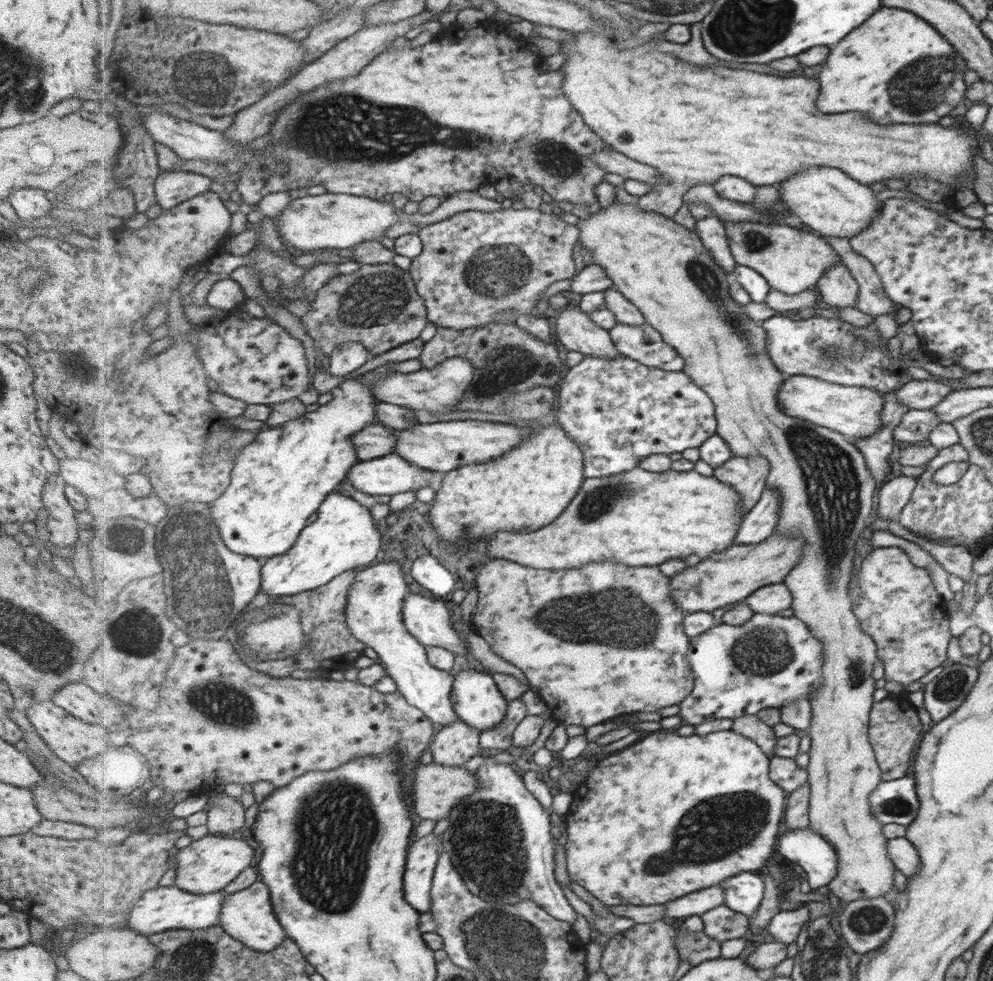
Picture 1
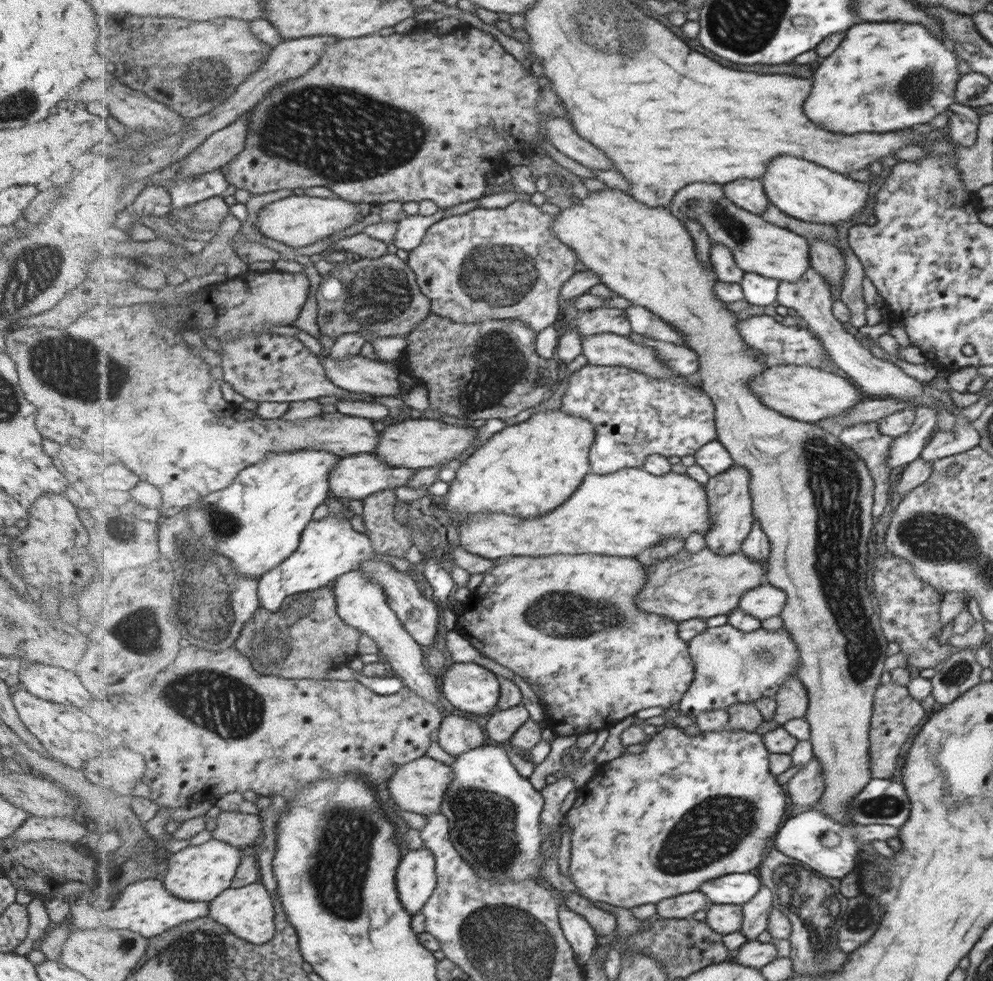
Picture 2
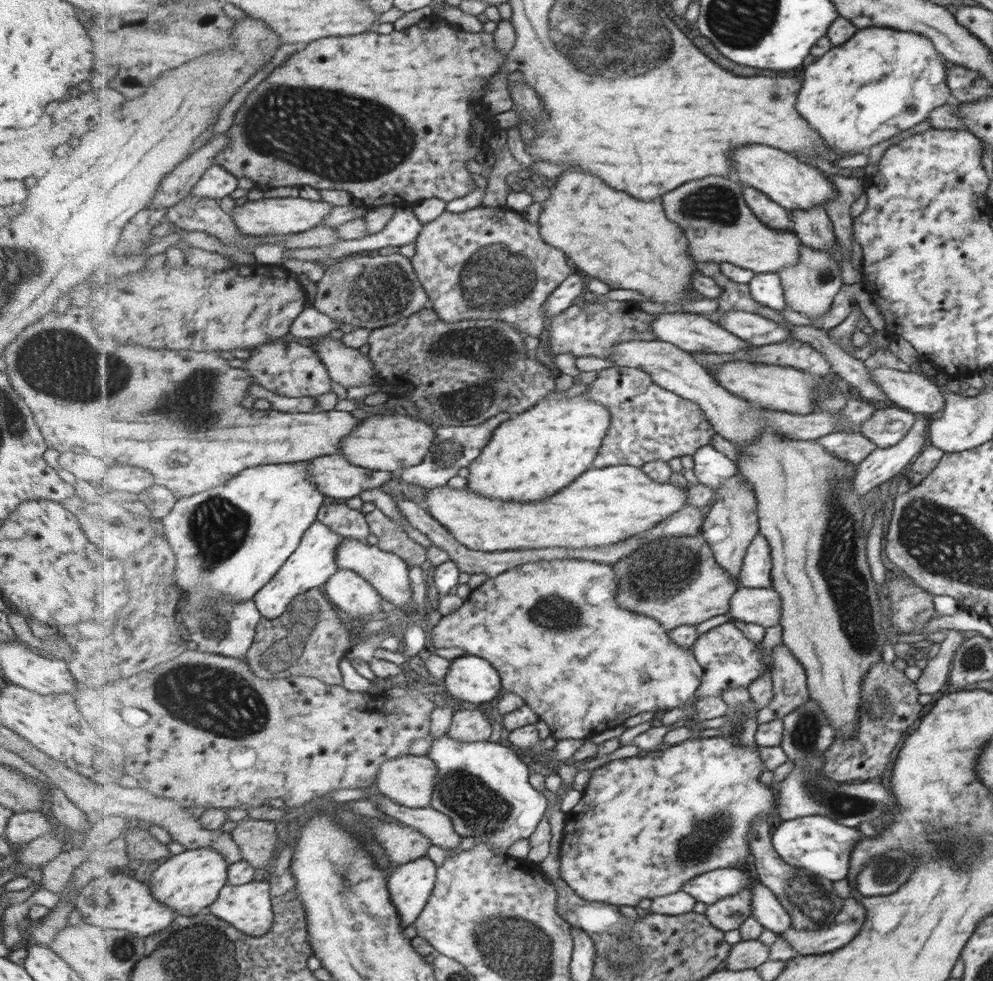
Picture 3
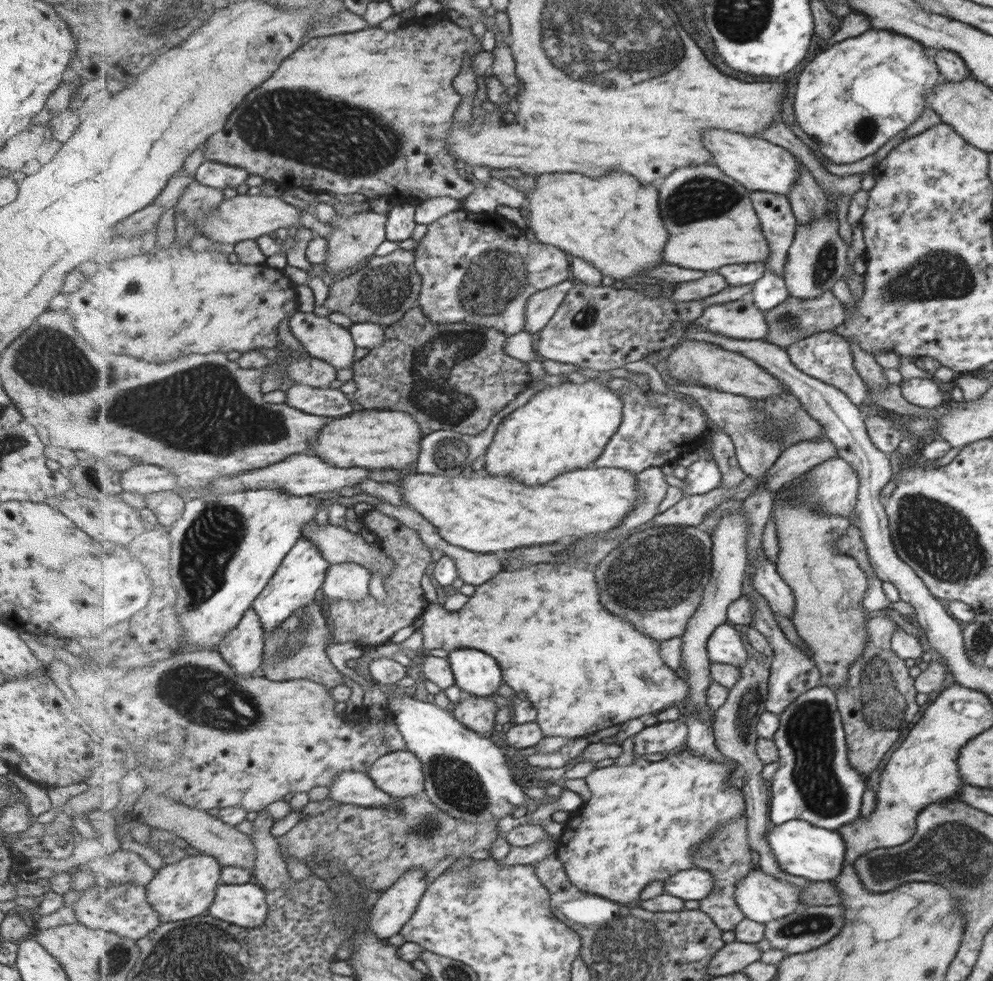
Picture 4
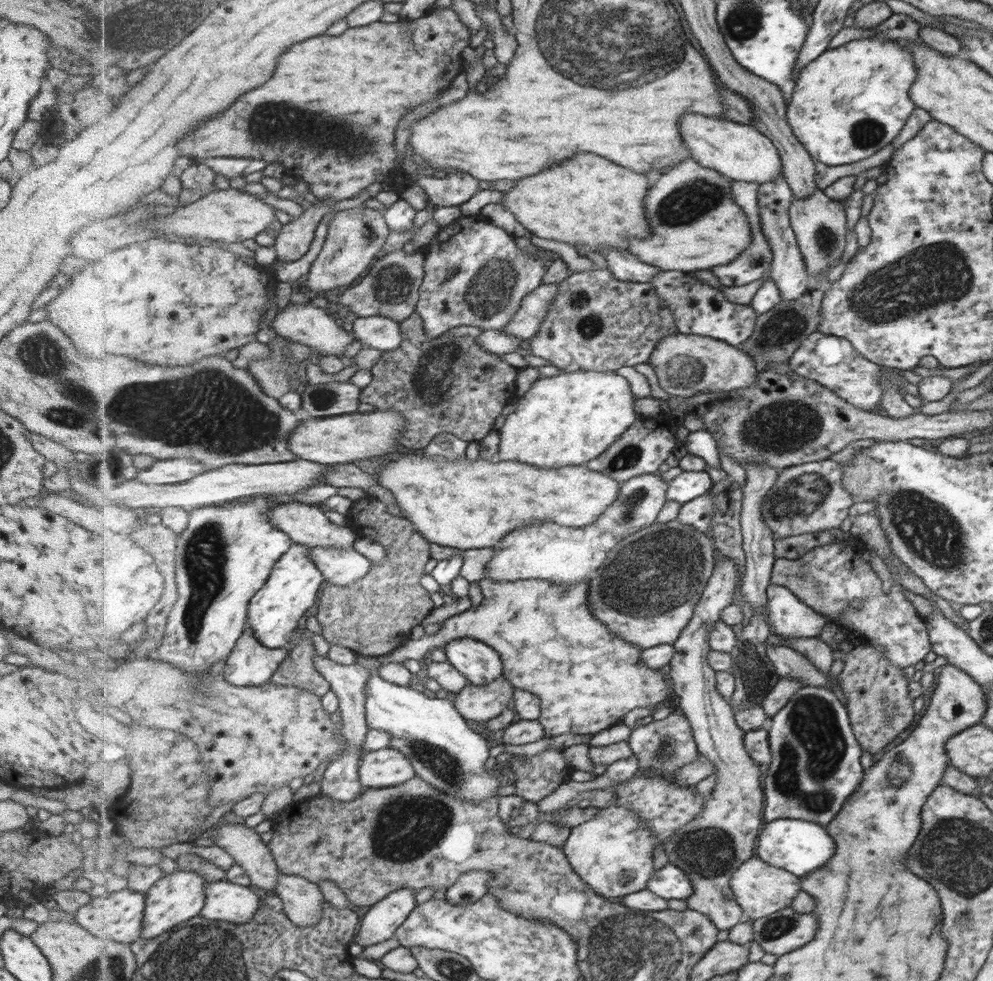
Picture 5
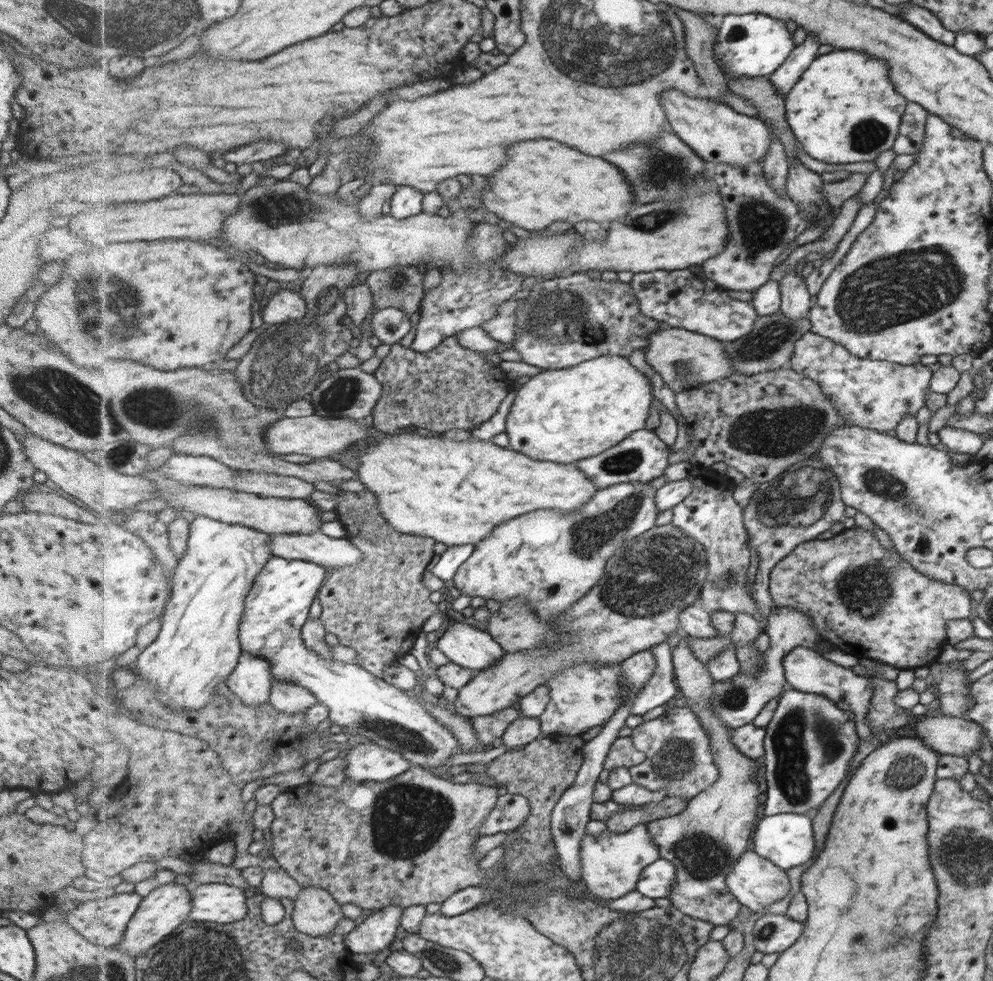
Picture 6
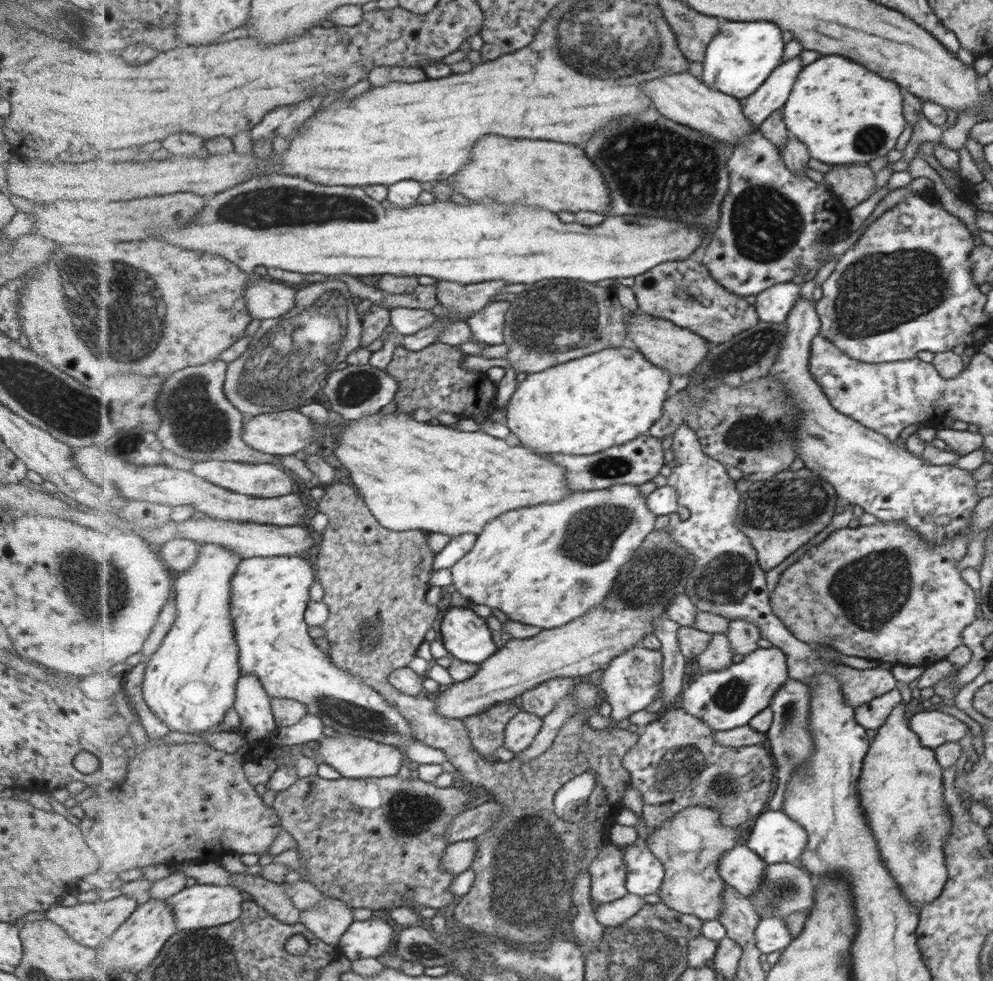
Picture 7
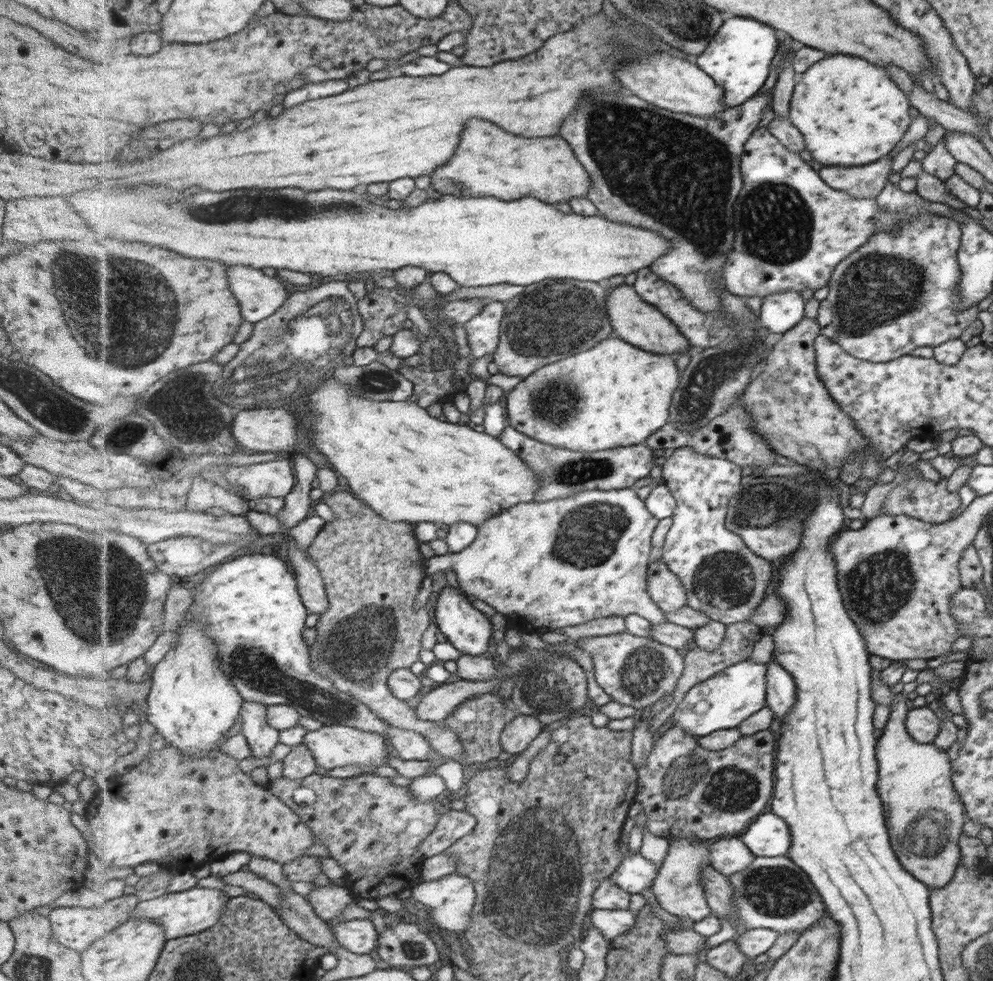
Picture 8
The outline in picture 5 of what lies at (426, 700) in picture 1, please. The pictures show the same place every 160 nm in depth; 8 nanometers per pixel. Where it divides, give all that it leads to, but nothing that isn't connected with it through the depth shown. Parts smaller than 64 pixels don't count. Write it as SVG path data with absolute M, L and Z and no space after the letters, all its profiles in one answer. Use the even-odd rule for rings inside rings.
M330 546L310 547L310 555L322 569L330 584L351 586L366 578L372 569L372 562L352 548L330 548Z

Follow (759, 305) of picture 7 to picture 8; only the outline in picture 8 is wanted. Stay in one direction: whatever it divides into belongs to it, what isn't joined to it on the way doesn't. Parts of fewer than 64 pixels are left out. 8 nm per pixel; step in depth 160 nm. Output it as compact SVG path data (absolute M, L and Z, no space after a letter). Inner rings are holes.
M793 291L764 296L759 310L761 324L769 333L783 334L804 318L803 303L801 295Z

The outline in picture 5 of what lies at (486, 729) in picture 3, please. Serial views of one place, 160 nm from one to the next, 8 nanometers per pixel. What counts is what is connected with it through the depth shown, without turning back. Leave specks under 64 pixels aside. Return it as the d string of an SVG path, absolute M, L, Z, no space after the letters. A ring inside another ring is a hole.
M503 674L495 683L469 685L457 694L456 708L467 720L486 723L507 711L517 687Z

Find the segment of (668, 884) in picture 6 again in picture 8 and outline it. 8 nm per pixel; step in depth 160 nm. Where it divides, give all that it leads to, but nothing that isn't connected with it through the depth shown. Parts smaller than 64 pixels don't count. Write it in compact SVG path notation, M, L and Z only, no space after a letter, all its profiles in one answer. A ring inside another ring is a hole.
M632 852L630 856L623 859L621 866L611 878L627 892L642 894L645 888L652 886L659 873L658 864L645 858L641 852Z

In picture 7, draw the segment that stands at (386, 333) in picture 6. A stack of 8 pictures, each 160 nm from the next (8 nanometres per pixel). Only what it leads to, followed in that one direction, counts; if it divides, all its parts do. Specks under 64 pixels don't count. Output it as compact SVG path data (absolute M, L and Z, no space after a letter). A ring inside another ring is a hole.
M393 308L391 313L391 330L398 335L413 335L425 328L437 324L438 316L431 309Z

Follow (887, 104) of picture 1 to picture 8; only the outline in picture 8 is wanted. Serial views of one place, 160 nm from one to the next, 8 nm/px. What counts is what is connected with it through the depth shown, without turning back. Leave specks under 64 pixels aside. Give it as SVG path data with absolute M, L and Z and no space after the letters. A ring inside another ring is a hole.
M829 55L798 75L790 96L788 121L801 132L807 152L823 166L875 162L885 157L907 130L907 98L883 68L857 57Z

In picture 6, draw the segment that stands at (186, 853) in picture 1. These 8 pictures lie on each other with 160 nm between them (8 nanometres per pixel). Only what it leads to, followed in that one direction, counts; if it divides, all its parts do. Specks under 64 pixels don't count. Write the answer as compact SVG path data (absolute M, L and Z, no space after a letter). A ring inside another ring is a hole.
M172 882L150 892L142 900L142 906L131 919L126 930L126 936L124 936L121 944L116 945L117 948L123 948L131 956L141 956L143 952L151 950L155 944L159 944L169 935L173 935L190 918L192 908L194 908L193 886L193 883L183 885Z

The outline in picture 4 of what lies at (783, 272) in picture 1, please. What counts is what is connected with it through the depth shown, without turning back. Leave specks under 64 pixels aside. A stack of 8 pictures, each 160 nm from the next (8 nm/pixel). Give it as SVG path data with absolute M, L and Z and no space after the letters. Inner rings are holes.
M681 168L657 187L663 221L670 232L669 243L663 251L663 263L717 272L721 267L731 264L767 261L770 248L751 201L751 192L723 172L722 168Z

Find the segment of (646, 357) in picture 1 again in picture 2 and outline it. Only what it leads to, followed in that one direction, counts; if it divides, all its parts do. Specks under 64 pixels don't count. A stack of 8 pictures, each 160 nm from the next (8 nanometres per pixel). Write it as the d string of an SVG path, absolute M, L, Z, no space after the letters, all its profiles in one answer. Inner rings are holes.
M631 333L628 336L631 340L650 346L657 351L658 358L673 370L684 376L696 375L699 370L699 355L692 349L685 345L681 346L675 343L658 341L654 338L647 338L646 336Z

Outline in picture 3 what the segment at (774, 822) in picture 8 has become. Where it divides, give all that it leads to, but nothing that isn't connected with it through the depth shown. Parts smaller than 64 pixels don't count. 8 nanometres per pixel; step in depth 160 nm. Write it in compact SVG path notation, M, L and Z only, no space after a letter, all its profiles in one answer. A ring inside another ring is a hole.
M811 815L781 821L770 835L770 841L783 862L797 867L797 871L805 869L833 883L845 879L851 851L860 836L857 827L839 824L826 816Z

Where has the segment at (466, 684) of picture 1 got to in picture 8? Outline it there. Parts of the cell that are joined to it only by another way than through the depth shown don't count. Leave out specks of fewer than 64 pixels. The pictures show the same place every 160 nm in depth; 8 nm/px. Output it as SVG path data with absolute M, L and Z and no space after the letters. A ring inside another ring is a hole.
M448 585L441 591L435 610L436 622L447 640L460 650L464 655L481 656L489 650L493 626L489 621L490 617L485 616L481 610L475 609L475 606L459 589L449 587Z

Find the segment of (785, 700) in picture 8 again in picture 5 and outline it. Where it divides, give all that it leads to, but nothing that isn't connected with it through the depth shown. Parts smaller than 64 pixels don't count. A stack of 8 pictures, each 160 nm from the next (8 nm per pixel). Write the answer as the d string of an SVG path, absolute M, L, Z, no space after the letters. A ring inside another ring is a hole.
M805 686L797 690L787 704L769 718L766 731L771 762L763 780L763 792L766 794L766 811L763 816L766 822L793 818L824 826L842 811L847 797L862 782L859 766L861 745L854 736L854 730L847 724L847 715L841 702L833 696L833 691Z

